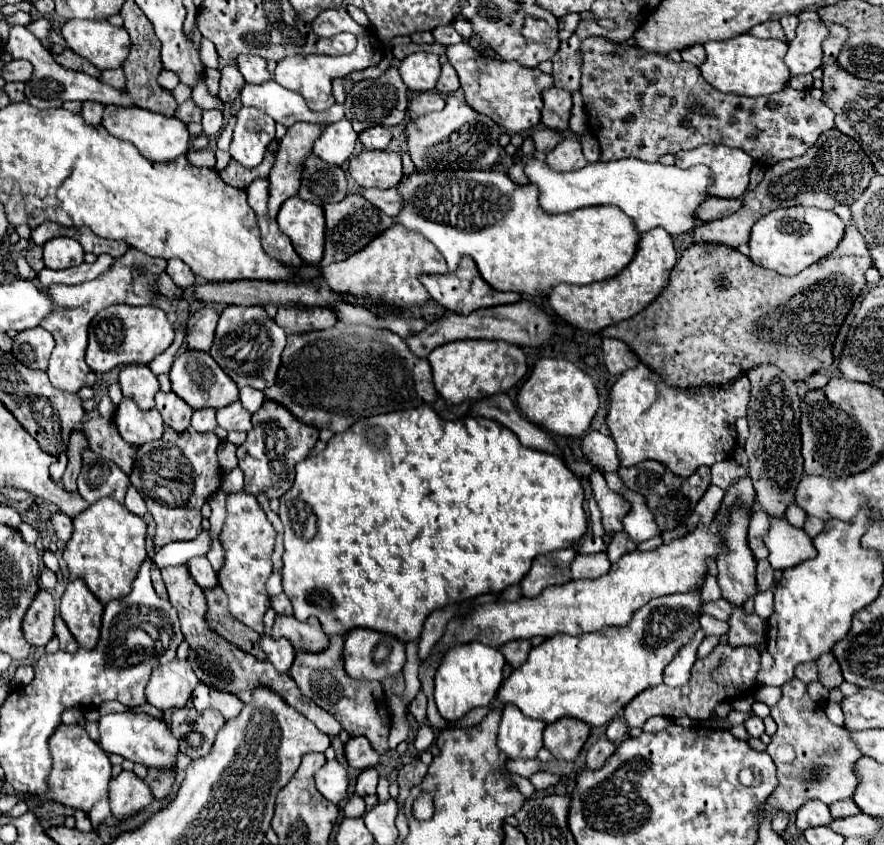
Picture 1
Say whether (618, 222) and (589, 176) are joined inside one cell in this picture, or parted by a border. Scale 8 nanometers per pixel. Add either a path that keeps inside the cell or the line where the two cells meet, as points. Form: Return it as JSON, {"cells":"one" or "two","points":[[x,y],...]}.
{"cells":"two","points":[[547,212],[549,214],[562,214],[571,213],[579,208],[614,206],[620,208],[631,218],[637,232],[640,232],[640,234]]}

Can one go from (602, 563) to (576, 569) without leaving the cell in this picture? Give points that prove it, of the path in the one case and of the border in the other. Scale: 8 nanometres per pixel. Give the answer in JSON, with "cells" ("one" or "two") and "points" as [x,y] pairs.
{"cells":"one","points":[[589,563]]}

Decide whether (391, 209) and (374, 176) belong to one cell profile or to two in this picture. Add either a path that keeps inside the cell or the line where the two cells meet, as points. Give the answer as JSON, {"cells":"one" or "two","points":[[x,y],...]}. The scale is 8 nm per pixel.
{"cells":"two","points":[[358,187],[375,187],[382,189],[397,187]]}

